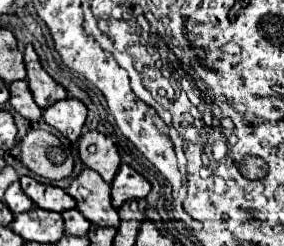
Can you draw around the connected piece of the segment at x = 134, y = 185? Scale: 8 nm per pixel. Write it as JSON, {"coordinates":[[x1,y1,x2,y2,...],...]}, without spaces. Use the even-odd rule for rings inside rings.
{"coordinates":[[121,165,115,179,111,181,111,205,119,209,129,199,147,197,149,191,151,191,151,185,147,179,143,179,129,165]]}

